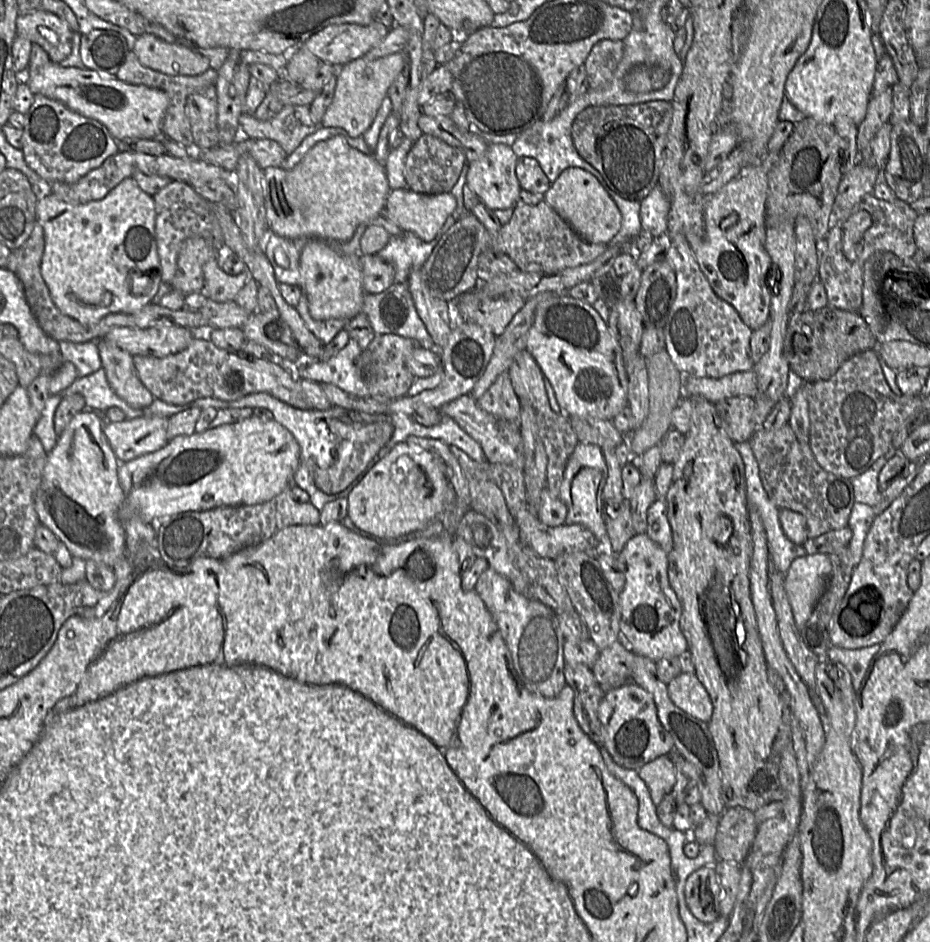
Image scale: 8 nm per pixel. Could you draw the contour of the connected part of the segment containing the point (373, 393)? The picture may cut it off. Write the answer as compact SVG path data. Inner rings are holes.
M376 335L358 359L358 367L372 399L391 402L406 396L415 380L415 376L408 369L408 356L417 346L413 340L398 335Z

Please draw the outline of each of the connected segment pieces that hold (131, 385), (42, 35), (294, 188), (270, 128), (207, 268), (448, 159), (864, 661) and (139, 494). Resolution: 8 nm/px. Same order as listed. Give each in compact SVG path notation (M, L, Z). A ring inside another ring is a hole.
M99 339L96 343L114 392L133 408L150 406L155 397L139 379L133 356L110 341Z
M46 11L19 14L16 28L17 37L42 47L53 63L60 63L72 50L74 33L69 24L55 14Z
M337 135L329 139L320 141L311 148L304 158L292 169L285 170L281 166L268 167L263 170L264 178L264 204L265 215L269 229L283 238L295 239L303 236L317 236L330 238L341 242L348 242L352 239L355 230L360 224L367 224L379 215L384 213L387 197L391 192L389 187L385 166L382 166L374 157L373 152L363 153L360 150L351 147L345 136Z
M285 105L273 118L266 121L243 113L239 123L241 134L246 138L274 140L287 155L319 127L312 120L307 105Z
M217 254L204 266L204 292L208 298L216 302L234 301L238 292L248 282L249 272L246 270L238 275L229 275L220 268L218 258Z
M423 134L407 154L404 176L407 186L417 193L442 194L451 192L466 164L464 153L445 141L428 134Z
M874 644L858 649L844 649L832 646L826 657L841 663L851 676L852 685L856 693L873 657L879 652L880 644Z
M254 415L240 422L208 428L201 433L177 436L155 452L119 462L119 482L125 500L118 516L123 524L133 516L154 524L164 517L185 511L261 504L290 486L299 464L300 448L291 433L275 420L262 421Z

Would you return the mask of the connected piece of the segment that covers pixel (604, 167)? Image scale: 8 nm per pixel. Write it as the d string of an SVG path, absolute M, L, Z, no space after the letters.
M663 100L632 105L590 106L576 116L571 136L579 155L601 174L619 196L630 201L642 201L658 185L672 116L672 102Z

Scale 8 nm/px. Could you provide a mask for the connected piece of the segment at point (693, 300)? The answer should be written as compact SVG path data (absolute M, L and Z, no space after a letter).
M673 235L672 245L665 260L676 274L677 295L664 326L665 350L676 368L685 376L721 378L735 372L752 370L755 363L750 357L750 339L753 331L743 322L736 309L713 291L702 272L692 247L683 235Z

